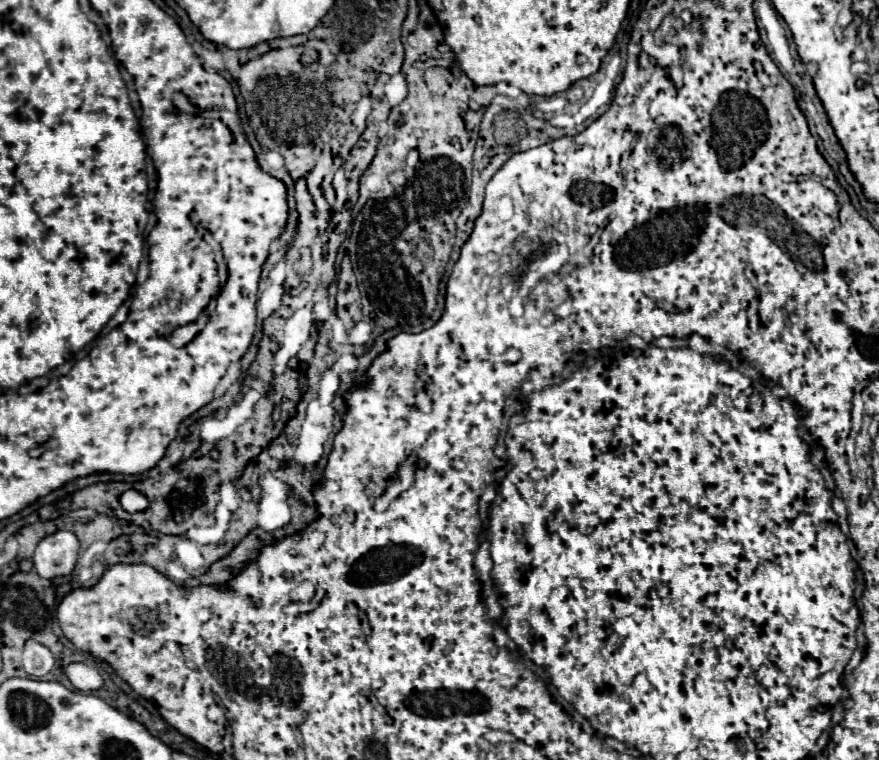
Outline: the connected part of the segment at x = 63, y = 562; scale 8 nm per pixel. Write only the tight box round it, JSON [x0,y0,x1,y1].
[34,530,78,578]

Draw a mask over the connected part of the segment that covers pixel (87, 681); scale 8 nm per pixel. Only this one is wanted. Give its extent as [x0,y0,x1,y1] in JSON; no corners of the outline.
[66,662,102,692]

